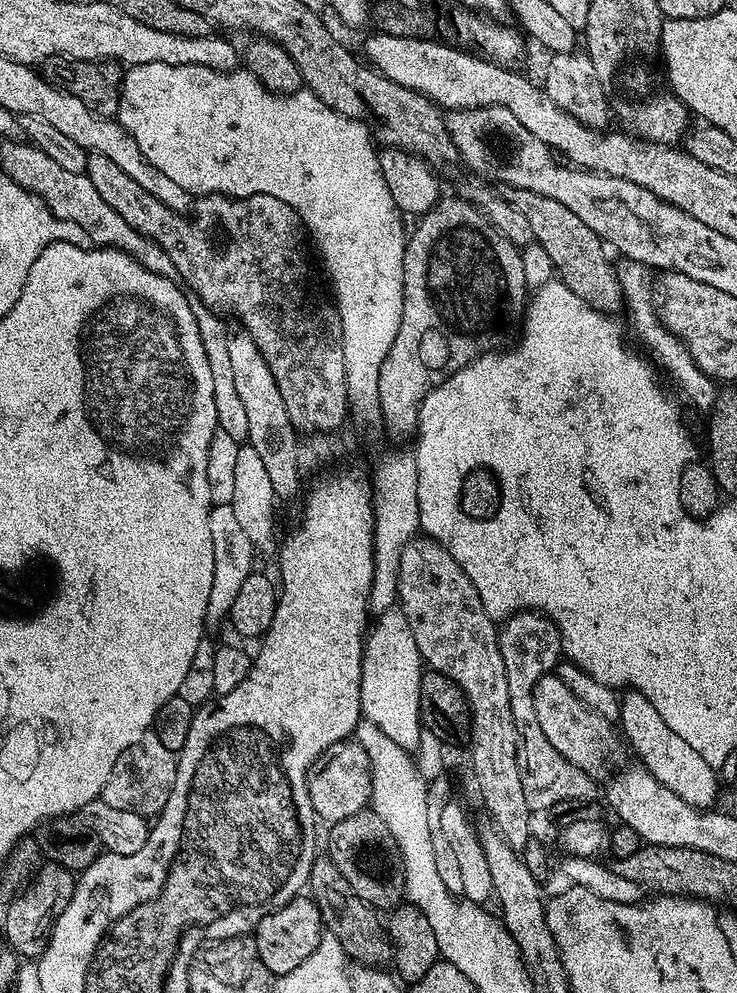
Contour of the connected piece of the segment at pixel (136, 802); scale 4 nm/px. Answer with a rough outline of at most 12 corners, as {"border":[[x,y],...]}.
{"border":[[152,730],[120,755],[102,799],[159,817],[177,753]]}

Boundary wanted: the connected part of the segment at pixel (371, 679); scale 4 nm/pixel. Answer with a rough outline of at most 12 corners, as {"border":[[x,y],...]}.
{"border":[[406,614],[364,641],[360,710],[415,750],[422,661]]}

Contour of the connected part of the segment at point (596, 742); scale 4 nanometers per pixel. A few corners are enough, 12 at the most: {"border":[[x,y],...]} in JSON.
{"border":[[558,675],[532,693],[542,734],[600,778],[622,744],[613,721],[578,702]]}

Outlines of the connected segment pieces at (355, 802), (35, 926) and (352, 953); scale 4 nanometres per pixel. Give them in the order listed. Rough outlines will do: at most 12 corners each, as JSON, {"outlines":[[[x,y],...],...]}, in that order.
{"outlines":[[[354,738],[308,767],[308,793],[329,825],[365,811],[372,767]],[[41,863],[3,909],[18,957],[44,953],[77,877]],[[331,856],[306,888],[327,935],[356,964],[384,966],[392,941]]]}

